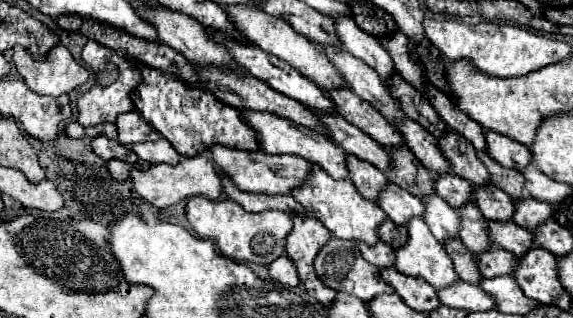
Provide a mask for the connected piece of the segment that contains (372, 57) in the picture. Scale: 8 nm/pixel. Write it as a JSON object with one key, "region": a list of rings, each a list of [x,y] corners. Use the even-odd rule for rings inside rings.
{"region":[[[337,18],[335,28],[343,42],[343,48],[347,48],[349,54],[353,54],[353,56],[361,58],[365,64],[373,66],[373,70],[377,70],[377,74],[383,82],[385,82],[385,78],[393,78],[393,74],[395,74],[393,60],[391,60],[389,52],[383,50],[383,44],[377,38],[373,38],[371,34],[365,34],[365,30],[361,30],[353,22],[353,18]]]}

